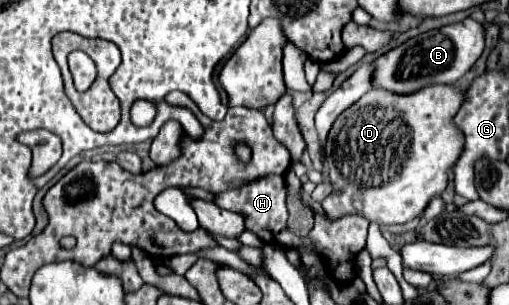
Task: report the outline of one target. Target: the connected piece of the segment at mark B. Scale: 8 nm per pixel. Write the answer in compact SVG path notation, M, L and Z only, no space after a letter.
M465 18L463 22L419 34L405 44L381 54L377 60L371 62L371 84L373 88L381 88L393 94L413 94L433 84L455 84L475 64L483 48L483 26L473 18Z

